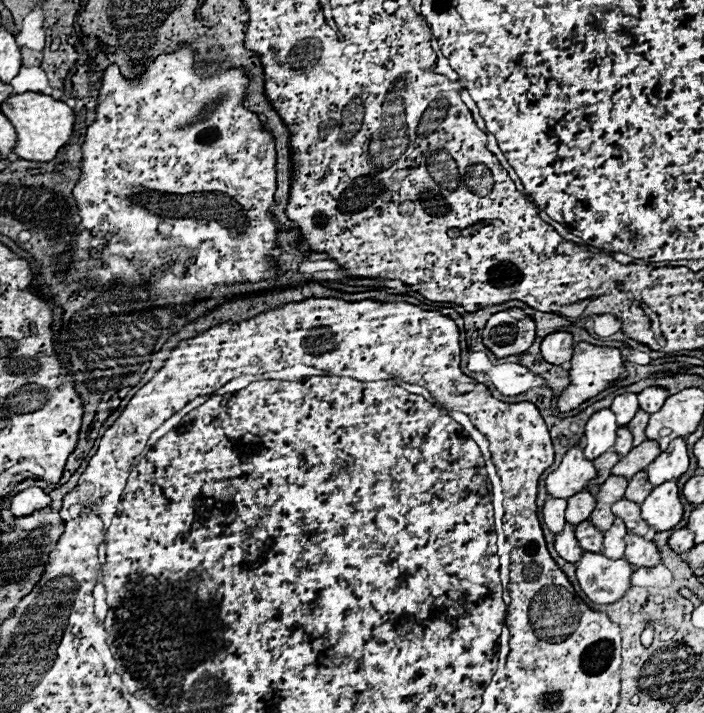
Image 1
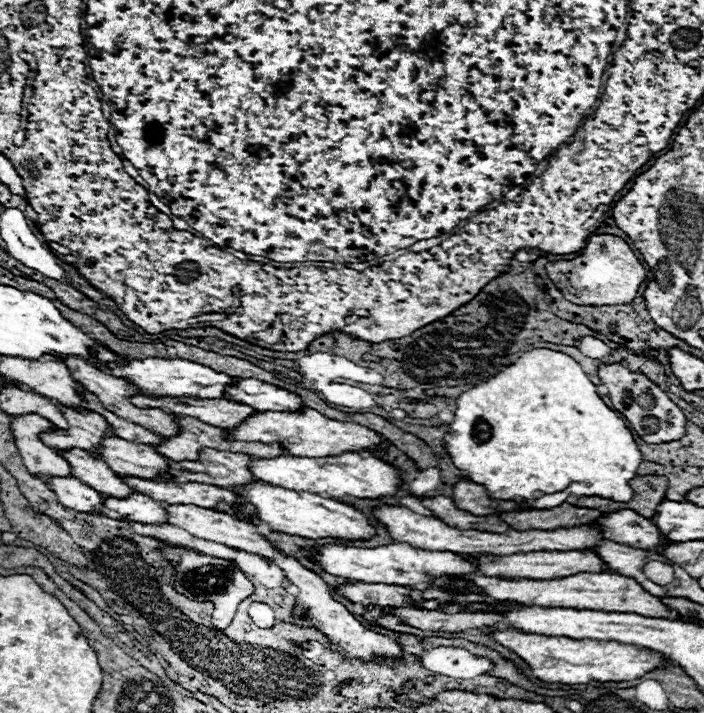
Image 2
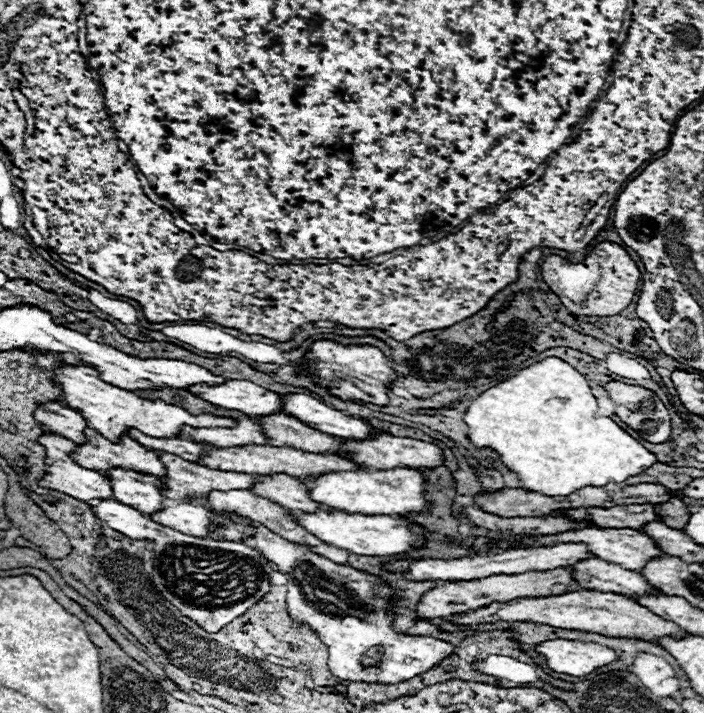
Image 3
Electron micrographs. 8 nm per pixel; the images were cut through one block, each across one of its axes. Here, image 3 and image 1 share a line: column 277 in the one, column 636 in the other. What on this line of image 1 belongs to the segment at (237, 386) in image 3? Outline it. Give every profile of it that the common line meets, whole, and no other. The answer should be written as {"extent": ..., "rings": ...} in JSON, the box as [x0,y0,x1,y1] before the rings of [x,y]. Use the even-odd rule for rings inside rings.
{"extent":[610,392,638,426],"rings":[[[634,392],[620,394],[620,396],[614,398],[610,408],[616,414],[620,426],[626,426],[634,418],[634,414],[638,412],[638,394],[634,394]]]}

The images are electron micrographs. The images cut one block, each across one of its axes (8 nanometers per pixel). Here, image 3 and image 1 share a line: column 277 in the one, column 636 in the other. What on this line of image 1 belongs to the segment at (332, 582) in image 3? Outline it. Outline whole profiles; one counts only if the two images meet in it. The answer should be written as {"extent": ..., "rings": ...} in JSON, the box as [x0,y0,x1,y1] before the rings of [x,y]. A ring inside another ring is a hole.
{"extent":[624,532,660,568],"rings":[[[630,532],[624,538],[624,542],[626,542],[624,558],[628,558],[628,562],[632,562],[636,568],[652,568],[660,564],[660,550],[654,546],[652,540],[646,540]]]}

